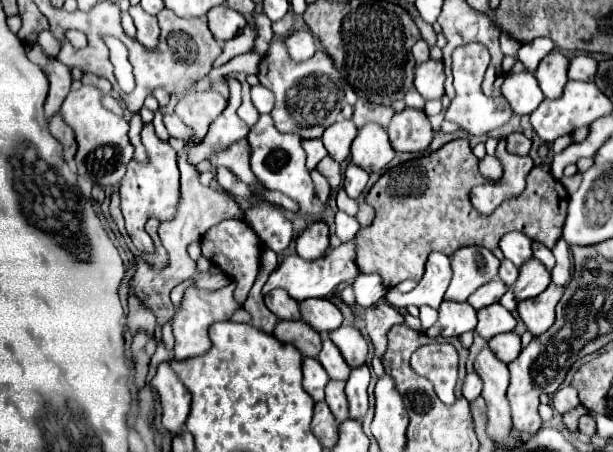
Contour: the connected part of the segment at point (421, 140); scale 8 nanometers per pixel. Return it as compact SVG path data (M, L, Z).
M414 108L394 114L388 134L396 152L424 152L432 142L432 126L426 114Z

